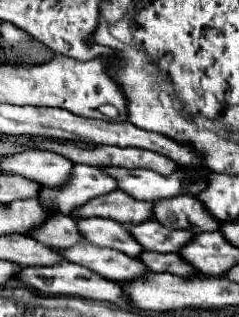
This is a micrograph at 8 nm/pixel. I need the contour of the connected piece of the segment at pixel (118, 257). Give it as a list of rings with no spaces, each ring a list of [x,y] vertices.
[[[85,242],[73,248],[65,248],[61,252],[69,262],[87,266],[89,270],[95,270],[99,276],[115,282],[123,282],[123,278],[139,278],[139,274],[151,272],[143,266],[143,262],[139,262],[139,258],[119,254],[119,250],[97,248]]]

